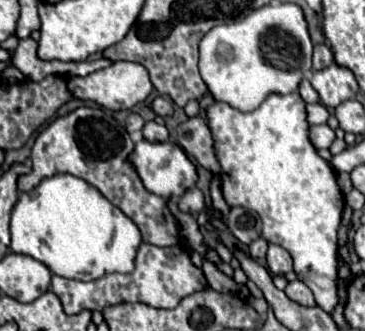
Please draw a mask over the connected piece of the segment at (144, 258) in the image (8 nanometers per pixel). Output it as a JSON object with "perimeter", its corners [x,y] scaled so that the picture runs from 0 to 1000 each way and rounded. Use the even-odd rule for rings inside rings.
{"perimeter":[[[392,734],[370,776],[370,813],[359,825],[299,825],[260,849],[205,849],[178,843],[162,831],[145,831],[140,843],[140,879],[167,903],[173,934],[184,952],[211,952],[233,934],[244,940],[277,940],[304,921],[326,915],[397,915],[414,927],[441,934],[474,934],[501,897],[562,873],[567,849],[551,813],[540,813],[518,789],[518,752],[496,740],[474,740],[458,752],[436,752],[425,740]]]}

